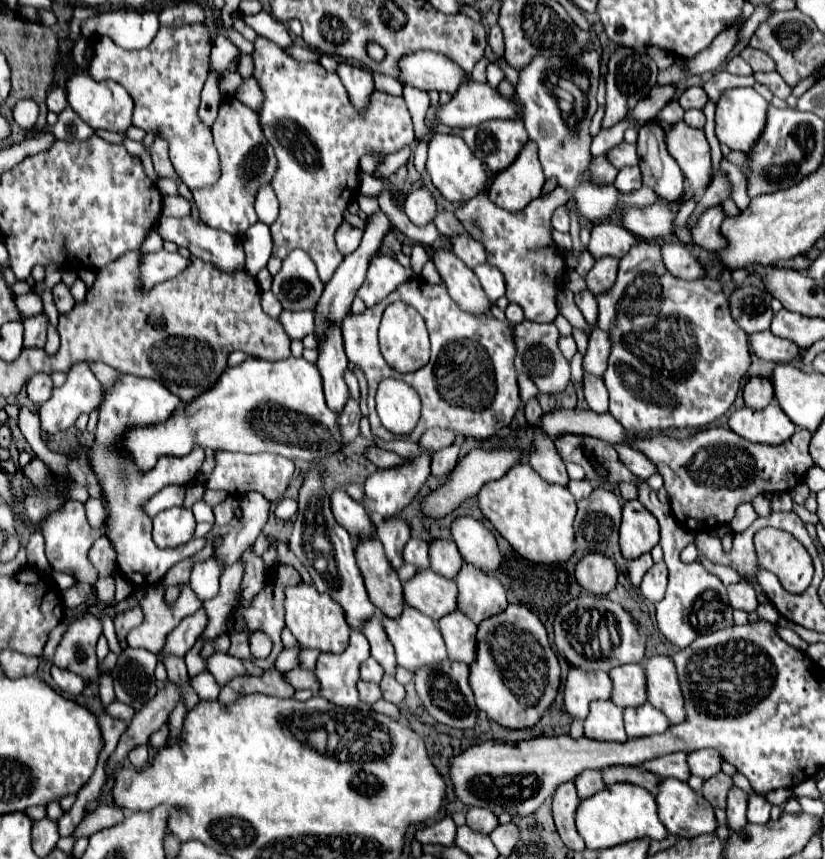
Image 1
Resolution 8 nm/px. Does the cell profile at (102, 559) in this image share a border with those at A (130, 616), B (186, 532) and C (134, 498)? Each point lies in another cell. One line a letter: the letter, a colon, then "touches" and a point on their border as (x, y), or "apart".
A: apart
B: apart
C: touches (112, 547)

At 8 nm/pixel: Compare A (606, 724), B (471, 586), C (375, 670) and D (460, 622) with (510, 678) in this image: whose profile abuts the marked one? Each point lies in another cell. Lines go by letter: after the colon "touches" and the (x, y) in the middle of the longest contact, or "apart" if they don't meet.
A: apart
B: touches (495, 614)
C: apart
D: touches (476, 645)

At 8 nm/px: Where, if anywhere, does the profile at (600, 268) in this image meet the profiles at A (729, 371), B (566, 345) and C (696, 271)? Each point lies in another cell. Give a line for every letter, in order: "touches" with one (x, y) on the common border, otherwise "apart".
A: touches (613, 283)
B: apart
C: apart

